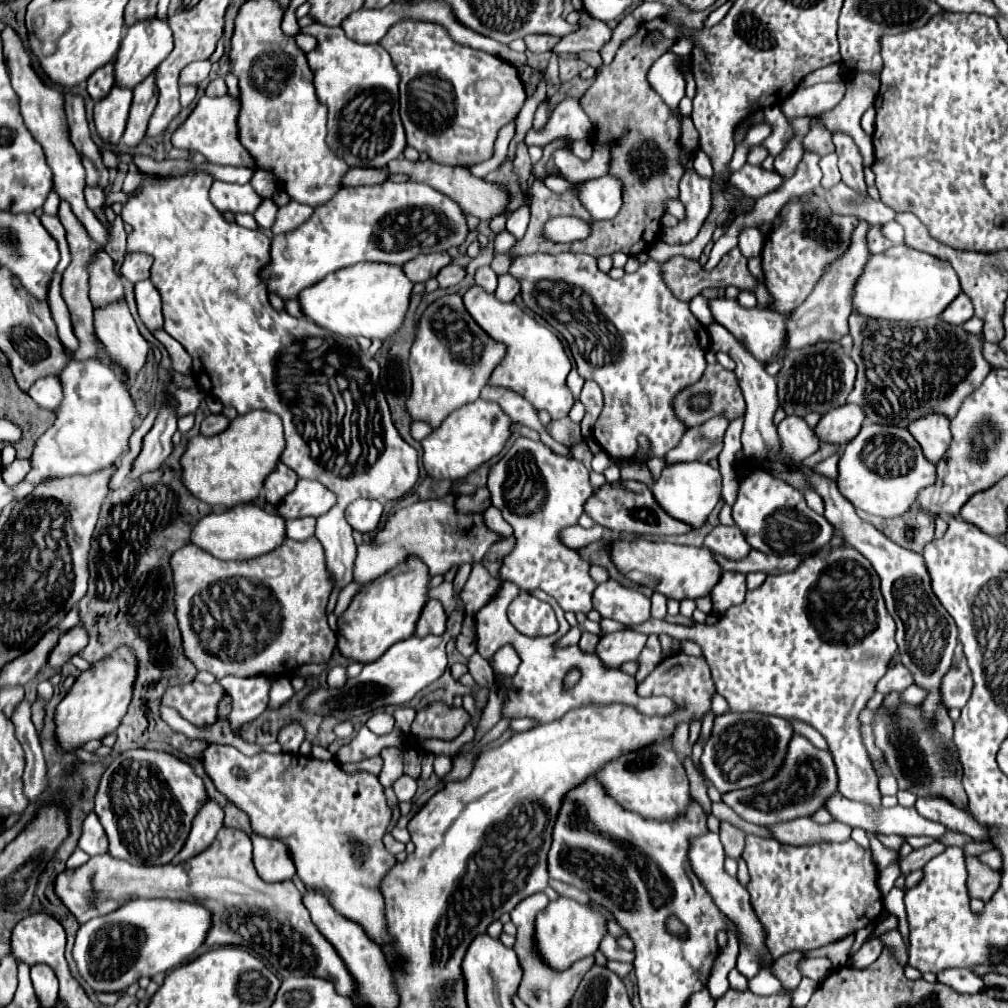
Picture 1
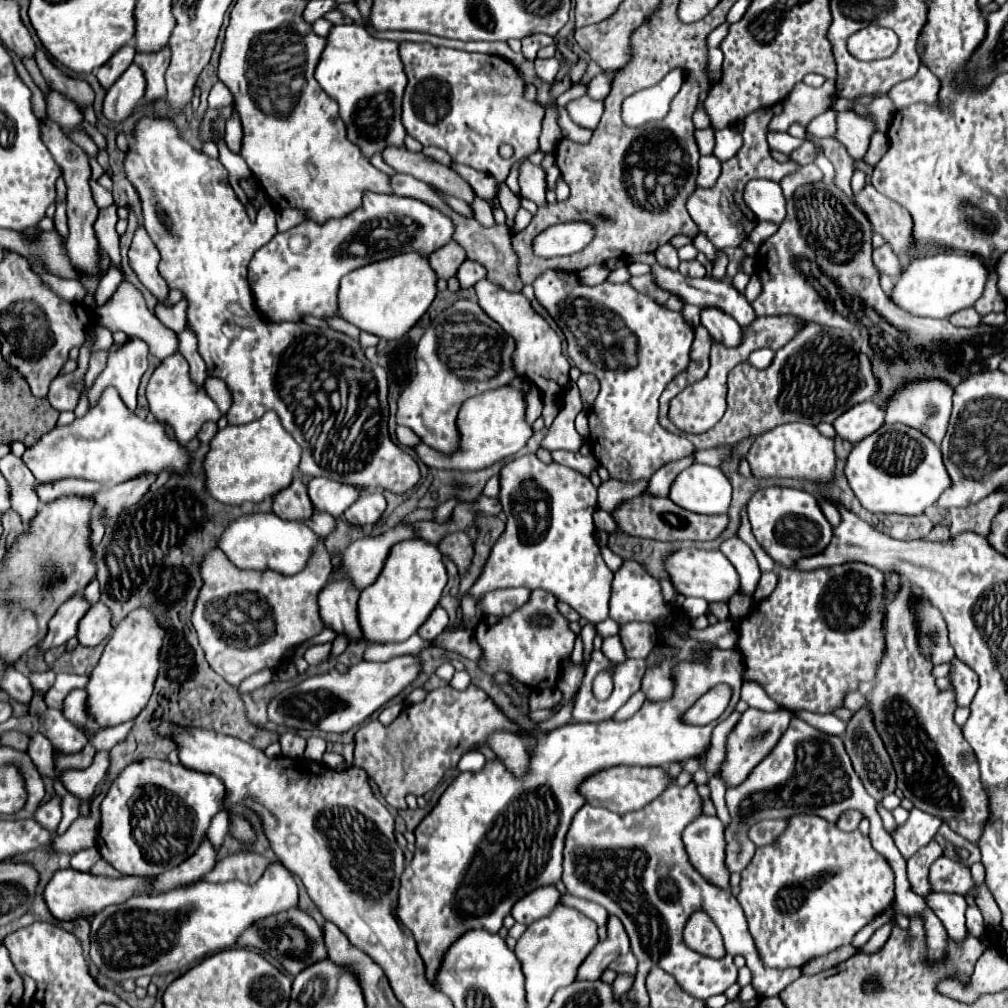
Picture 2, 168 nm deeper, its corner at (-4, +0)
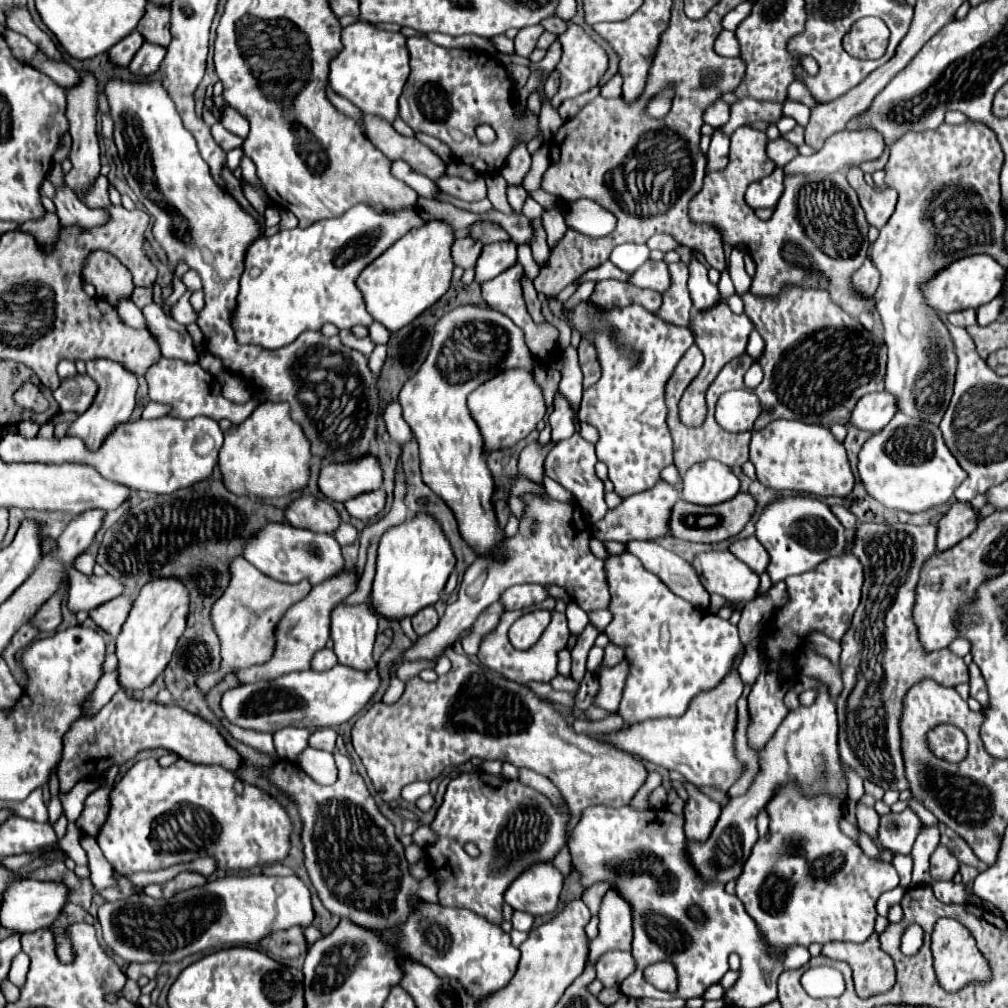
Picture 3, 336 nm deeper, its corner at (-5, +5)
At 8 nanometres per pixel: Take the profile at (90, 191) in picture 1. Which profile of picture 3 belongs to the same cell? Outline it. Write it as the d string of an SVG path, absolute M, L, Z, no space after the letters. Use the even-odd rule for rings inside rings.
M6 30L6 32L4 32L4 38L6 38L12 54L14 54L20 62L32 64L38 48L36 48L26 36L22 36L22 34L18 34L18 32L12 32L12 30Z

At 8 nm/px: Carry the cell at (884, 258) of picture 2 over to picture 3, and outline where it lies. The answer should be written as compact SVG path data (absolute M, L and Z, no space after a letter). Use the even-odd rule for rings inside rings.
M868 258L862 268L852 276L852 284L858 292L862 292L864 296L872 296L880 284L880 272L876 270L876 266L872 266L872 260Z

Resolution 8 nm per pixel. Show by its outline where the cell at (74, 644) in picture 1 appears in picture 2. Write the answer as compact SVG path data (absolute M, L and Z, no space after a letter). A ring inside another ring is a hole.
M101 601L95 603L79 623L79 631L77 631L79 643L87 645L87 647L95 647L103 639L107 639L113 631L111 617L113 617L113 613L105 603L101 603Z

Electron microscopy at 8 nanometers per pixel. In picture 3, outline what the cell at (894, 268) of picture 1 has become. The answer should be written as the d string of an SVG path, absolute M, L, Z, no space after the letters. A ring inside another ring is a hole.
M988 254L968 256L968 258L960 258L952 262L952 266L938 270L934 276L924 280L920 284L920 292L930 308L944 312L944 314L964 310L964 308L978 308L982 304L988 304L1000 294L1004 286L1004 274L1006 270Z

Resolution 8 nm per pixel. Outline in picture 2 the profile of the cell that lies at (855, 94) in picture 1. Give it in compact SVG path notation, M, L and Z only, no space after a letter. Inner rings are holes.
M825 111L821 115L817 115L813 119L813 123L809 123L807 133L811 133L813 137L831 137L835 133L835 111Z

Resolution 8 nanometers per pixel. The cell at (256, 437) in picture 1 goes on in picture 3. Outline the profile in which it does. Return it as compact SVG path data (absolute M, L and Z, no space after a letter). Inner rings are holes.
M262 402L248 420L230 426L224 432L218 466L224 478L224 486L228 486L232 494L276 498L308 484L308 460L310 442L306 440L300 426L290 418L288 404Z

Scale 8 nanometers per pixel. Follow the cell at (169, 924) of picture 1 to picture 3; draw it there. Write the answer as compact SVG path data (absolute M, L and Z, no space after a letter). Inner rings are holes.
M222 876L208 880L200 888L190 888L176 892L172 898L150 898L146 894L132 894L116 902L104 902L98 908L98 922L102 926L102 938L106 946L124 962L158 962L172 964L180 962L186 956L198 954L202 950L220 946L220 944L256 944L270 932L284 930L290 926L310 926L314 910L310 904L310 892L298 876Z

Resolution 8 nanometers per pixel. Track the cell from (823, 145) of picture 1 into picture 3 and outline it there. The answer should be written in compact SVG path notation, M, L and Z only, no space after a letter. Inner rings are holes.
M784 138L768 142L768 158L772 158L778 168L786 166L796 156L798 156L798 148L792 146L790 142L786 142Z

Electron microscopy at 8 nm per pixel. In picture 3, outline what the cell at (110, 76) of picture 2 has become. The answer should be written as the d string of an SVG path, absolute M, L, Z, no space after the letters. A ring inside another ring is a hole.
M138 32L128 34L128 38L120 40L116 46L112 46L112 48L108 50L110 62L116 64L116 66L120 66L120 68L128 66L130 60L134 58L134 54L138 52L138 48L142 46L142 42L144 42L144 38L142 38Z

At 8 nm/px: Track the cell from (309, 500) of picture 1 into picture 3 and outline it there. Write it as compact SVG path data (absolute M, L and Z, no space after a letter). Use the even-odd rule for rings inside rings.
M366 454L356 462L324 464L318 474L320 492L330 498L354 498L382 486L382 470L374 454Z

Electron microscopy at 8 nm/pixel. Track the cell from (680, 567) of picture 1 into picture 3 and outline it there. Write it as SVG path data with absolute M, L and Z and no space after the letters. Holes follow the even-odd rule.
M712 550L696 554L692 560L702 586L726 600L748 602L756 596L760 578L742 560L728 550Z

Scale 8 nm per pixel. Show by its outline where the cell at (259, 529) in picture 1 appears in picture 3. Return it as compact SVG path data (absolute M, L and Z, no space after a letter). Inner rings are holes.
M268 522L244 544L242 556L256 566L262 574L280 582L300 582L310 580L310 584L320 584L322 580L336 576L344 568L340 554L340 544L330 534L312 534L312 530L294 528L288 522Z

